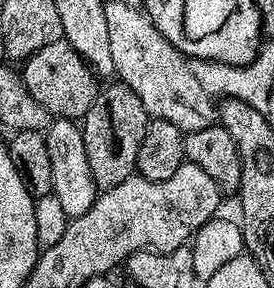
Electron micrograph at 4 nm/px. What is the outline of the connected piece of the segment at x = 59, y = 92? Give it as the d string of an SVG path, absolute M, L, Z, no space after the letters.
M65 39L48 43L27 57L20 69L28 95L58 119L82 119L98 97L99 78L90 64Z

